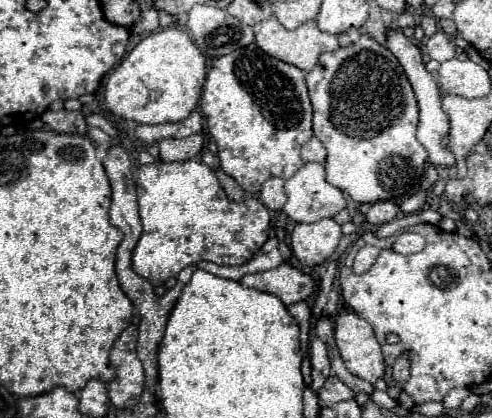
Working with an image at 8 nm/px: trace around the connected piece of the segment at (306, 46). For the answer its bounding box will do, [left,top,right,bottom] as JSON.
[256,18,338,70]

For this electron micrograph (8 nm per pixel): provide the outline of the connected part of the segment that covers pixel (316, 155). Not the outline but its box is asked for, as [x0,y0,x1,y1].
[302,138,326,162]

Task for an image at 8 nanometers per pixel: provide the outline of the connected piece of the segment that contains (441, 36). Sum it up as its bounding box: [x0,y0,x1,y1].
[426,30,456,62]

